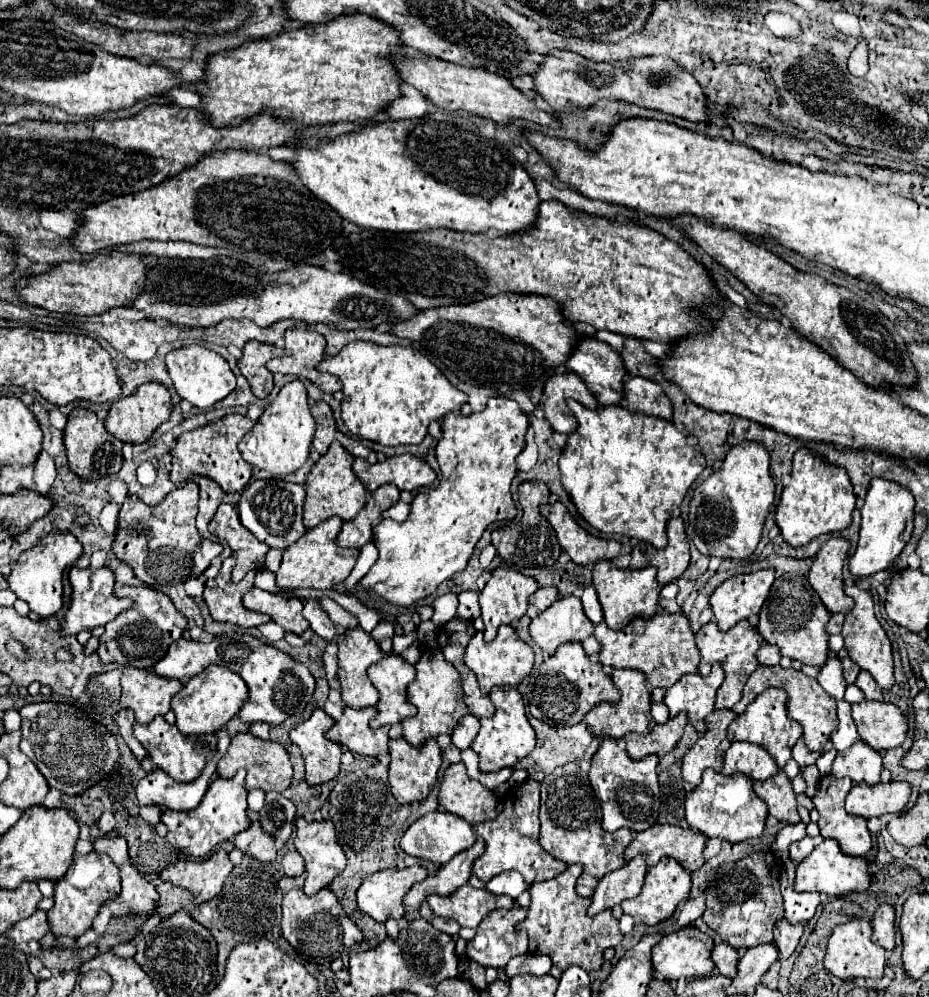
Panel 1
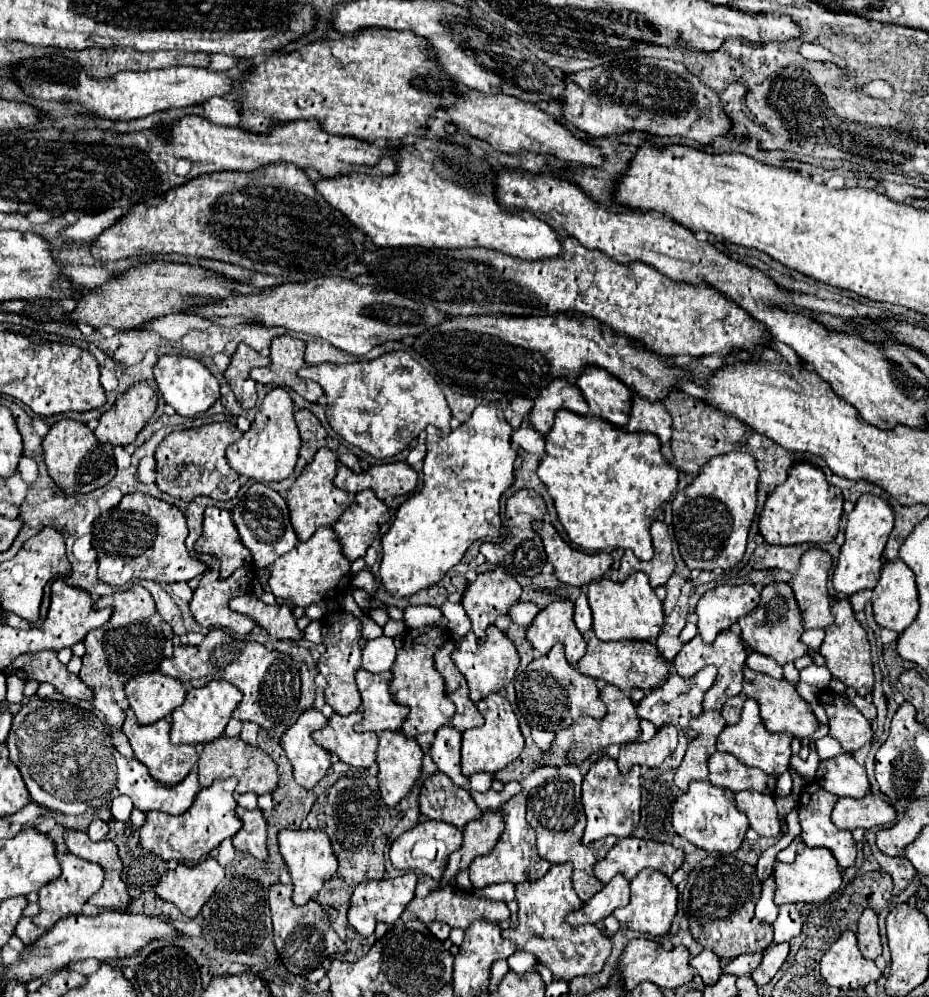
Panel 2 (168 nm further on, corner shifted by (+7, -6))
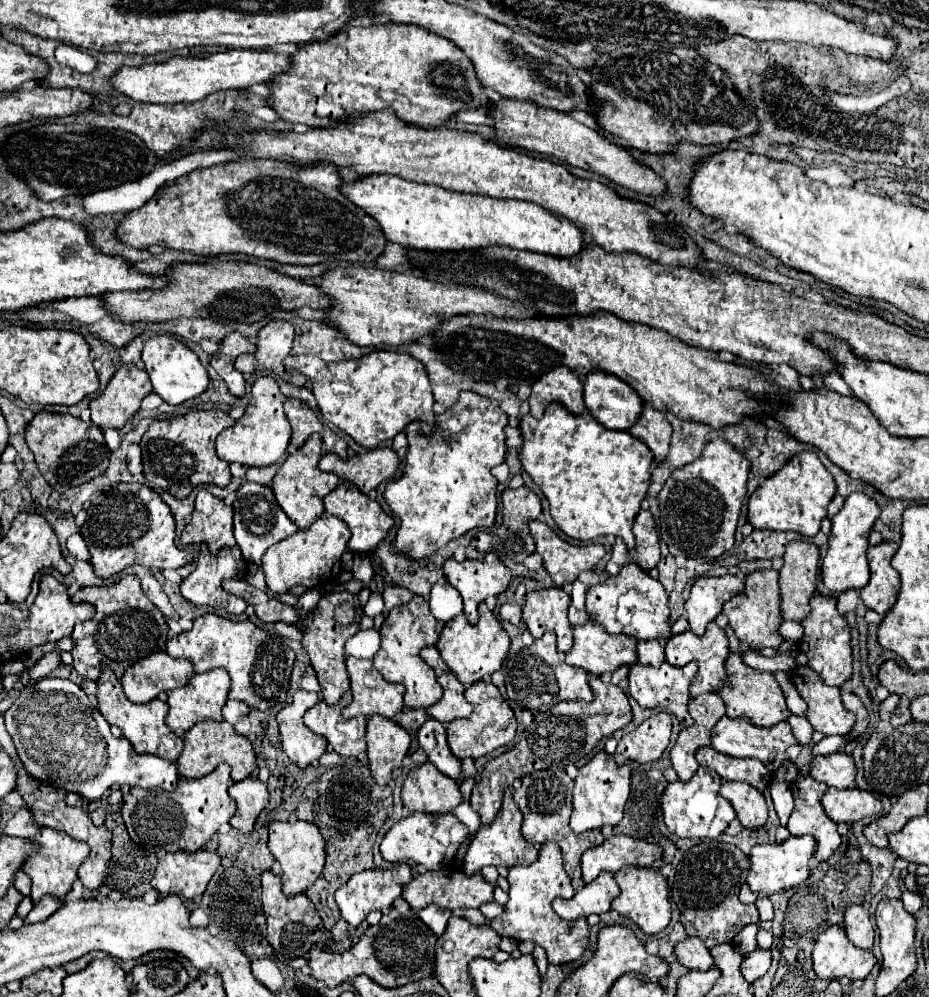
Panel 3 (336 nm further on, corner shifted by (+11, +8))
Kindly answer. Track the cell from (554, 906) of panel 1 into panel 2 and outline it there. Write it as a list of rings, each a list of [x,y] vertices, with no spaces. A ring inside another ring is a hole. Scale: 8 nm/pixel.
[[[556,864],[550,872],[536,880],[516,884],[516,900],[518,900],[518,928],[504,930],[504,938],[512,938],[516,948],[522,952],[534,954],[540,964],[544,964],[552,974],[554,980],[572,980],[576,976],[598,974],[612,952],[612,940],[602,932],[600,926],[586,924],[586,926],[570,926],[566,916],[582,908],[582,900],[572,888],[572,866]]]

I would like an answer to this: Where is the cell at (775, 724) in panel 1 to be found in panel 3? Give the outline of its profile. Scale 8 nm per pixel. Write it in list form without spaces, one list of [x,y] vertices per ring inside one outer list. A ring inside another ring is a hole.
[[[724,716],[718,720],[718,724],[712,730],[712,748],[714,750],[718,750],[726,756],[732,756],[732,758],[758,758],[770,772],[776,772],[788,760],[786,748],[792,744],[798,744],[798,742],[796,742],[788,722],[780,722],[772,728],[756,728],[754,724],[750,724],[744,718],[732,720],[732,718]]]

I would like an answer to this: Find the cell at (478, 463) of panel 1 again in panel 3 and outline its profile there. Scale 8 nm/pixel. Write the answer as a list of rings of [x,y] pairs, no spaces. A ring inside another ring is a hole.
[[[460,392],[454,406],[450,406],[444,414],[436,416],[436,430],[428,436],[430,440],[408,440],[408,452],[404,460],[404,468],[398,480],[390,482],[384,492],[384,500],[390,506],[392,514],[400,520],[400,528],[396,534],[396,552],[404,552],[404,556],[420,558],[430,556],[436,548],[448,544],[448,540],[460,538],[472,528],[492,528],[496,516],[496,478],[490,474],[492,466],[504,462],[506,446],[504,446],[504,428],[508,424],[506,414],[494,400],[482,398],[474,392]]]

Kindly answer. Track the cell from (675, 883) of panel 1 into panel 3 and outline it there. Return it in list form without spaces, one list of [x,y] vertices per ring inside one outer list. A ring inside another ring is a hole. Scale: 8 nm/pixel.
[[[620,868],[614,874],[614,880],[620,886],[620,896],[614,898],[612,908],[630,918],[644,934],[652,936],[662,932],[670,924],[670,900],[668,900],[668,884],[666,878],[654,868]]]

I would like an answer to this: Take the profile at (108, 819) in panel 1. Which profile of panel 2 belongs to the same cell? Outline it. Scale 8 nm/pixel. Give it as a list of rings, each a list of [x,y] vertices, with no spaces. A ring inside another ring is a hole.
[[[92,820],[92,824],[88,826],[88,836],[92,840],[104,840],[108,834],[108,824],[104,820]]]

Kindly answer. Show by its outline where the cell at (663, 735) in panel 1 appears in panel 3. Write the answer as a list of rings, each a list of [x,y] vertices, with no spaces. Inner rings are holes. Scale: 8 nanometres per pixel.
[[[658,712],[644,720],[640,726],[624,734],[618,742],[618,748],[614,752],[614,760],[618,764],[624,764],[628,760],[648,764],[662,756],[670,742],[670,728],[672,718],[666,712]]]

